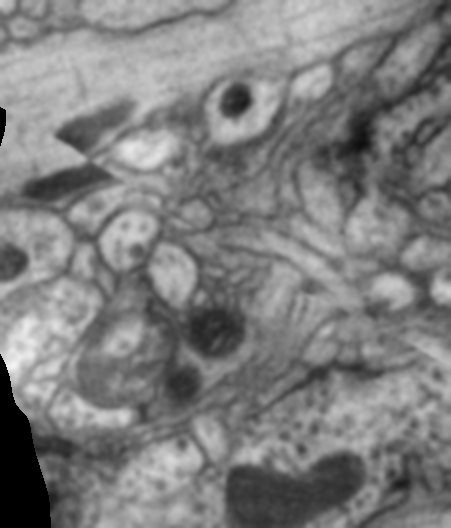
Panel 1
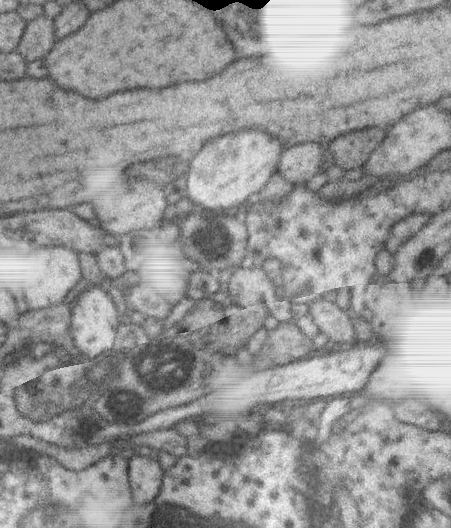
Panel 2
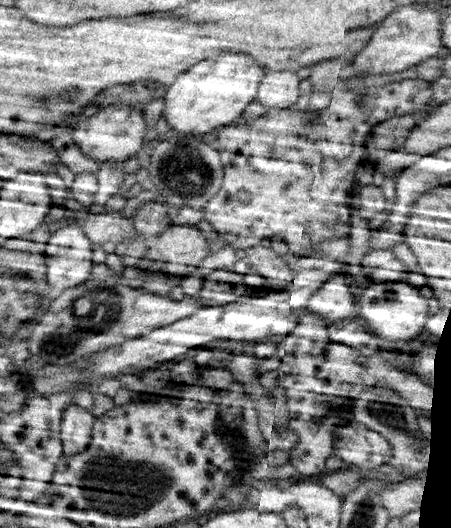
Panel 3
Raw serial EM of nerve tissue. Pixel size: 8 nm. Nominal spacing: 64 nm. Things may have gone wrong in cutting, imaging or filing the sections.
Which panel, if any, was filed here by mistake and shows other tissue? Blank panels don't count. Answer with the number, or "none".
none

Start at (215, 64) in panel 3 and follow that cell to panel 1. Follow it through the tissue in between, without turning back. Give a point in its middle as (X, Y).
(236, 111)

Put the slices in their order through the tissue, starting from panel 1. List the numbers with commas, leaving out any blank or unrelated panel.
1, 2, 3

